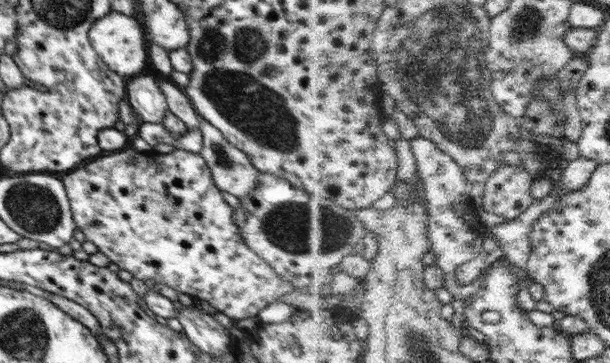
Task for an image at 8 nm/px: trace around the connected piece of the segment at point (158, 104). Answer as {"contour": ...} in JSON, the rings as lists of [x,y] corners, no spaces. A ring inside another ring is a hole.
{"contour":[[[134,76],[126,86],[125,99],[144,122],[161,123],[169,111],[155,77]]]}

